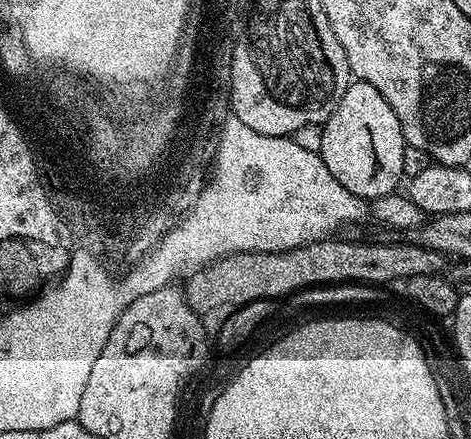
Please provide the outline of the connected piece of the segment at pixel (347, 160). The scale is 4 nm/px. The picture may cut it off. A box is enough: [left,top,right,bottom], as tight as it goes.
[321,80,406,202]

